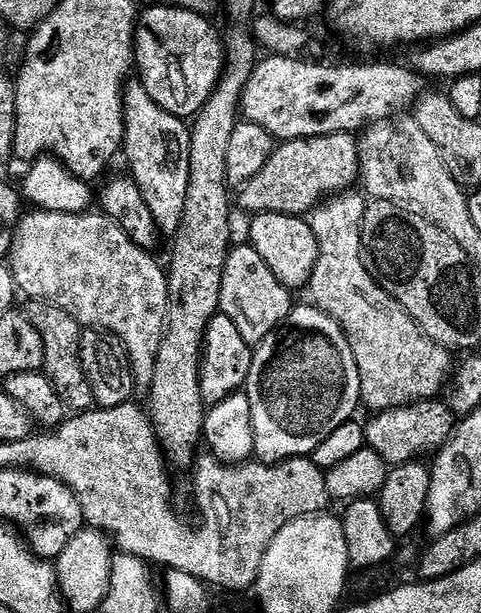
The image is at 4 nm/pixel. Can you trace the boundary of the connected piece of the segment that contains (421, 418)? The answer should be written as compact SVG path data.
M441 399L417 401L413 405L388 409L370 418L365 425L366 446L376 451L390 467L407 465L436 454L448 443L455 426L453 410Z

